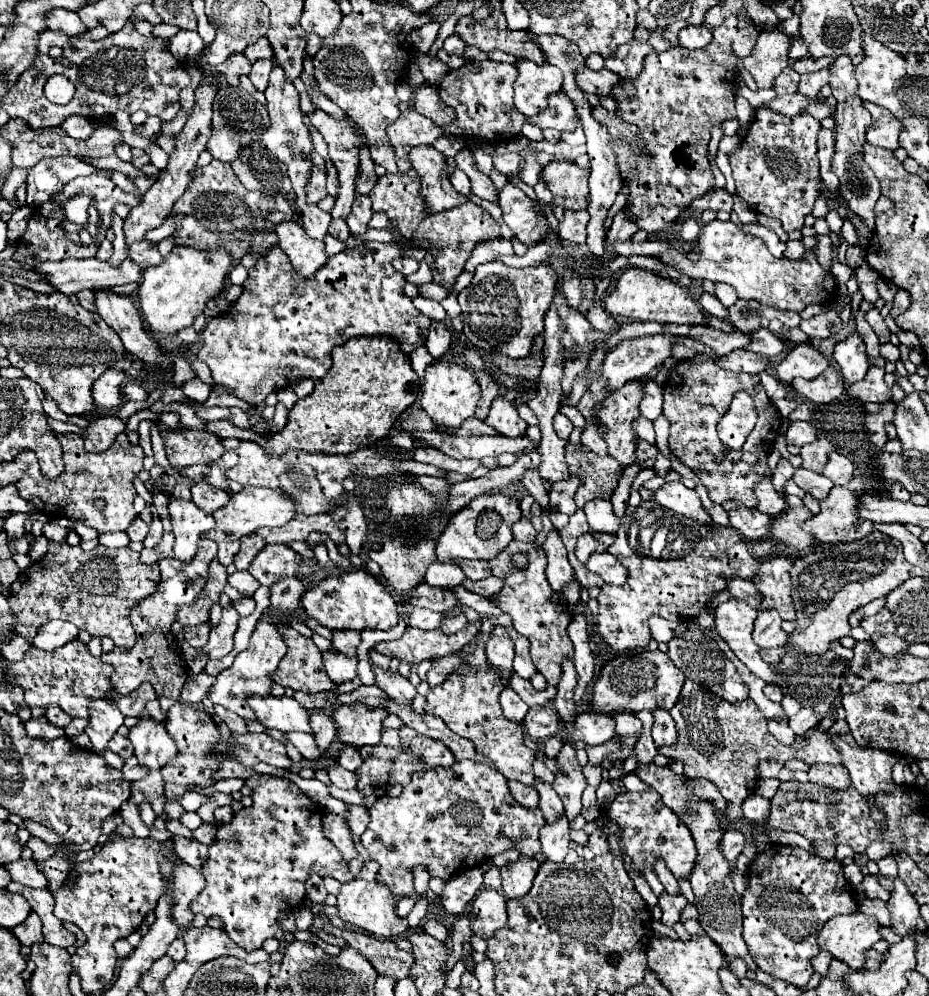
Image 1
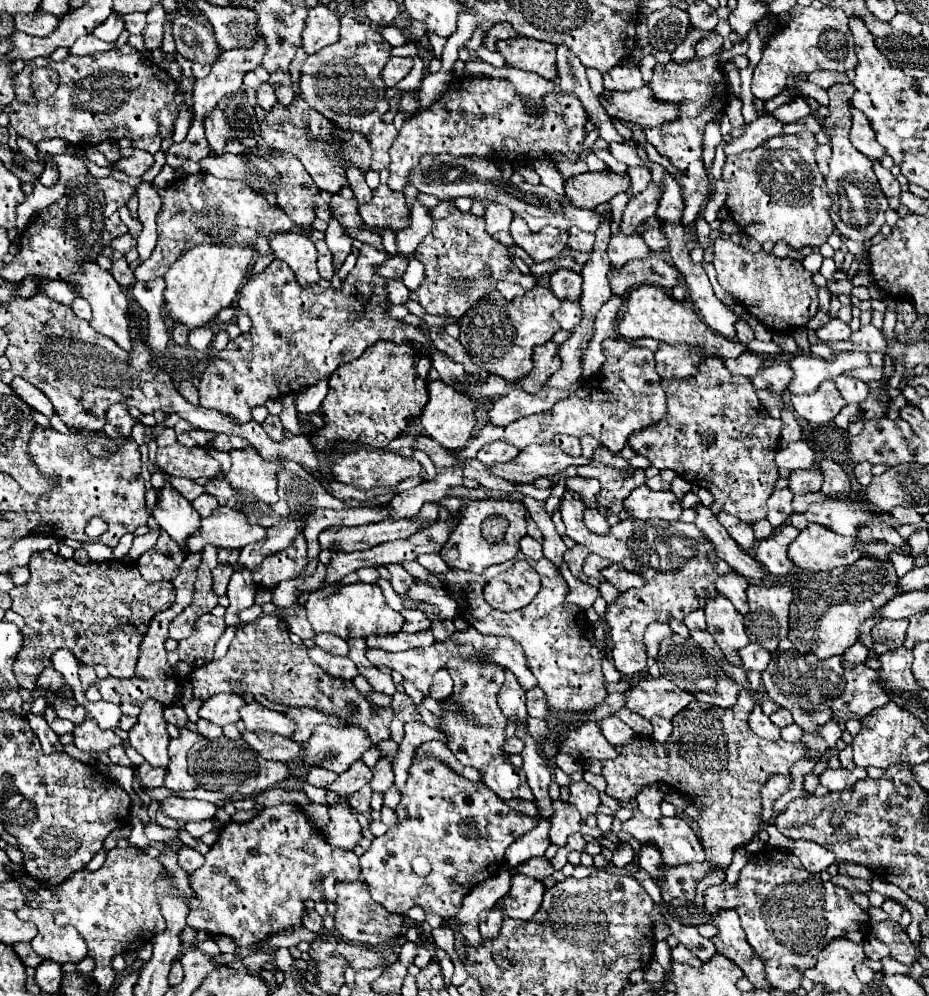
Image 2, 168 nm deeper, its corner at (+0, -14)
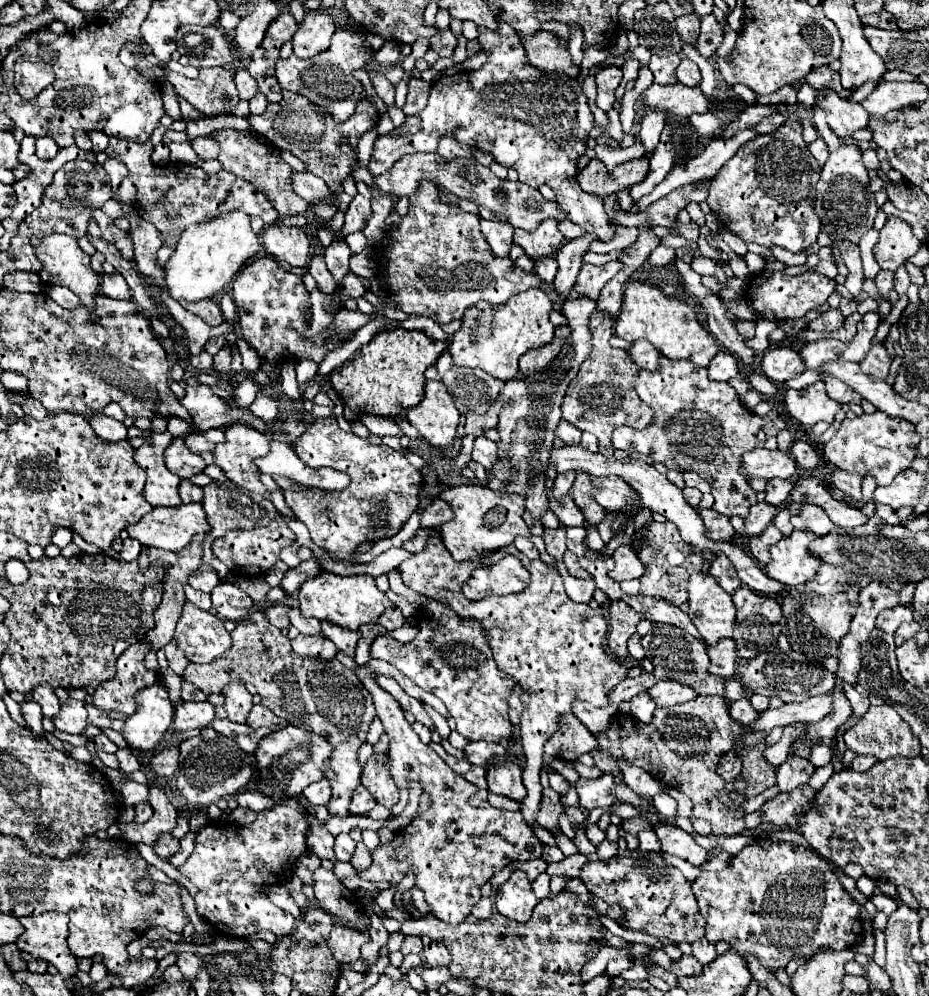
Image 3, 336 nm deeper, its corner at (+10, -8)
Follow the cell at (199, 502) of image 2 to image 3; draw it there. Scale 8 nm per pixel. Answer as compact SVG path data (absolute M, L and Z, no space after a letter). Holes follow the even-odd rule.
M187 479L181 481L181 487L179 487L179 495L181 495L181 501L183 503L193 503L193 501L201 501L203 499L203 489L189 483Z

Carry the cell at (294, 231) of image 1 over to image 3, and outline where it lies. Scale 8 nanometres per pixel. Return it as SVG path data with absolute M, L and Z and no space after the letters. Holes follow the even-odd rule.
M267 225L261 233L263 247L267 253L287 261L291 267L305 267L309 245L307 235L299 227L279 227Z

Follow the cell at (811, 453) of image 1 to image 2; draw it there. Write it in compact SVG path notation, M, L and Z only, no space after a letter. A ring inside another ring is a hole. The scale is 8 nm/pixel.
M809 469L809 471L793 471L789 475L789 491L799 495L799 493L811 493L811 491L819 491L823 485L823 475L817 469Z

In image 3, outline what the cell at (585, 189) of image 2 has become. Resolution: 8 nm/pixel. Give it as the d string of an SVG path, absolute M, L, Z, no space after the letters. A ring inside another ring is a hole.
M643 157L617 165L613 171L609 171L599 159L591 159L589 165L579 171L577 183L581 185L581 189L597 197L607 197L643 181L647 169L649 169L649 161Z

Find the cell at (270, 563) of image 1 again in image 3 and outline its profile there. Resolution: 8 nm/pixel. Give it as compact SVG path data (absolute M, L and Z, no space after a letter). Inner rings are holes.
M277 517L269 523L269 527L259 527L253 531L231 531L229 535L214 541L212 551L231 571L240 574L242 572L241 577L253 577L269 571L279 561L281 549L291 543L295 543L295 533L289 529L283 517Z

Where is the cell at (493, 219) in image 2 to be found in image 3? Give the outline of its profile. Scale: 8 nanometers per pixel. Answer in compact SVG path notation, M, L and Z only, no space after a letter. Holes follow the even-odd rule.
M481 219L481 233L497 257L509 255L509 249L513 247L513 227L509 227L507 221L497 223Z

